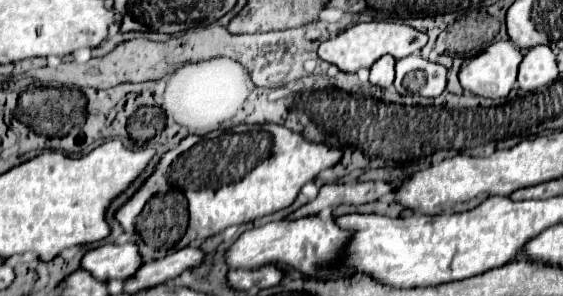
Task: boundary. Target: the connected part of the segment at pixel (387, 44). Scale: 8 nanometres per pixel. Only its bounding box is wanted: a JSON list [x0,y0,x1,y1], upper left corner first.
[318,20,428,72]

